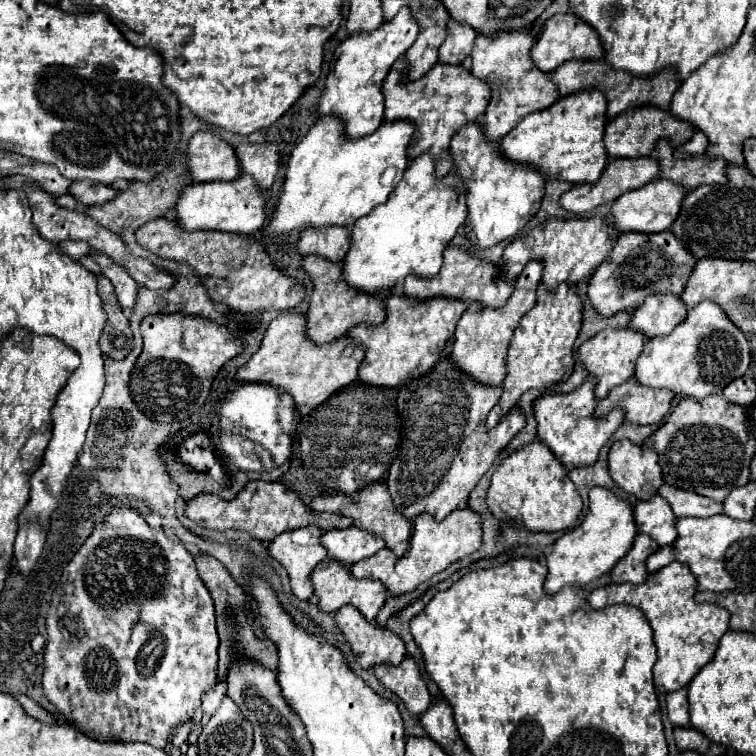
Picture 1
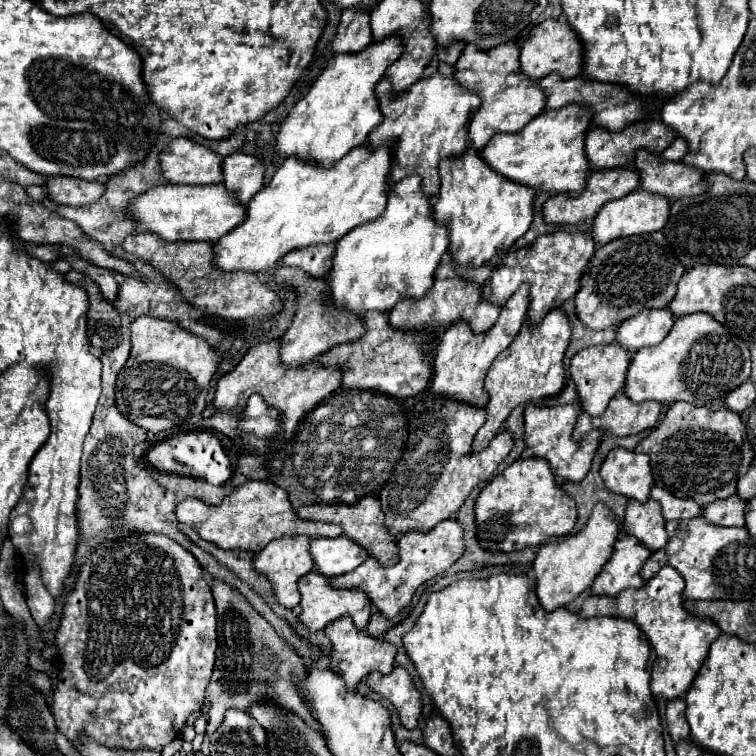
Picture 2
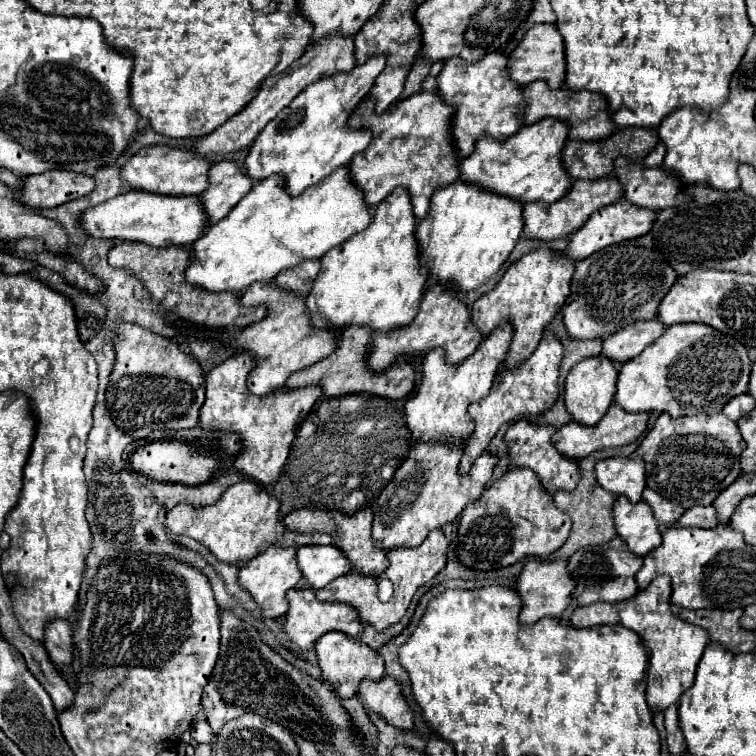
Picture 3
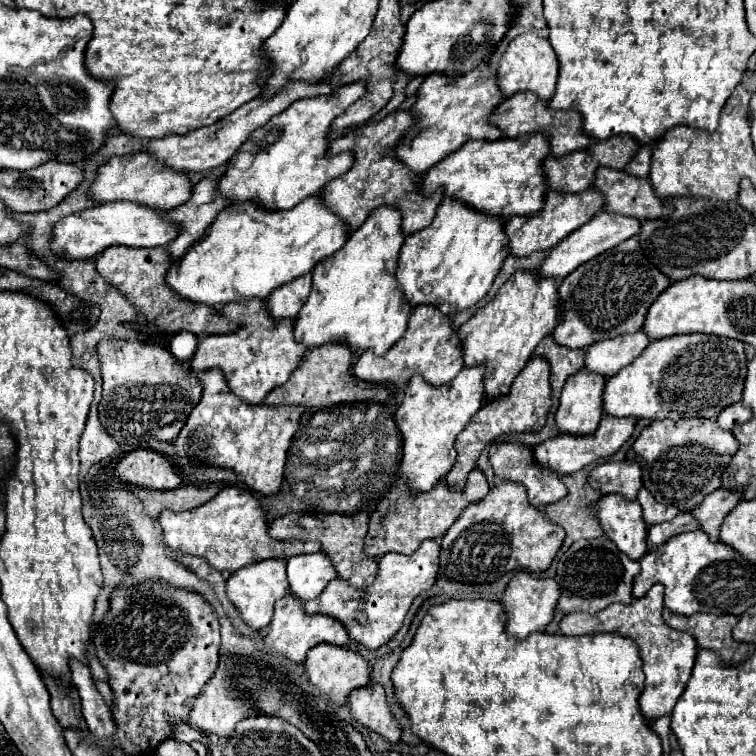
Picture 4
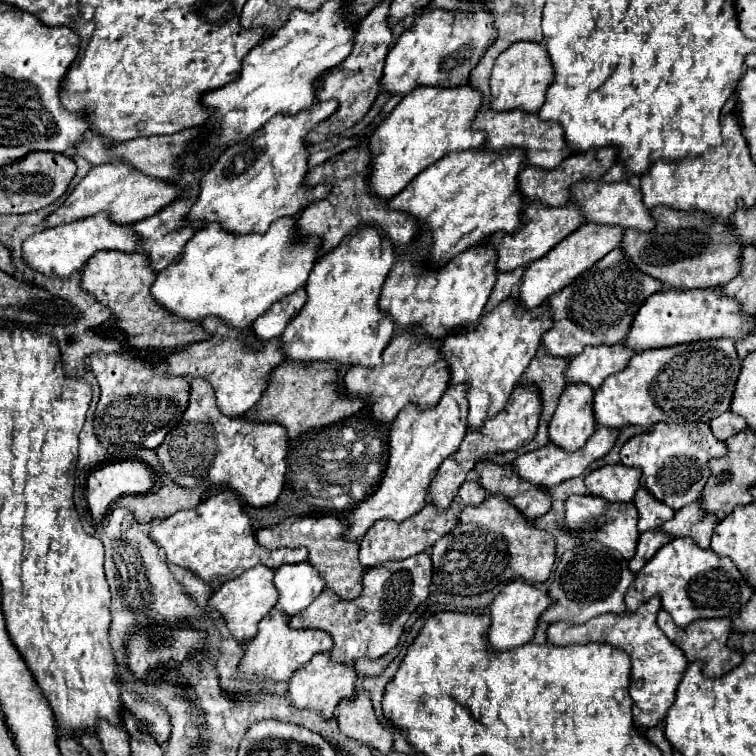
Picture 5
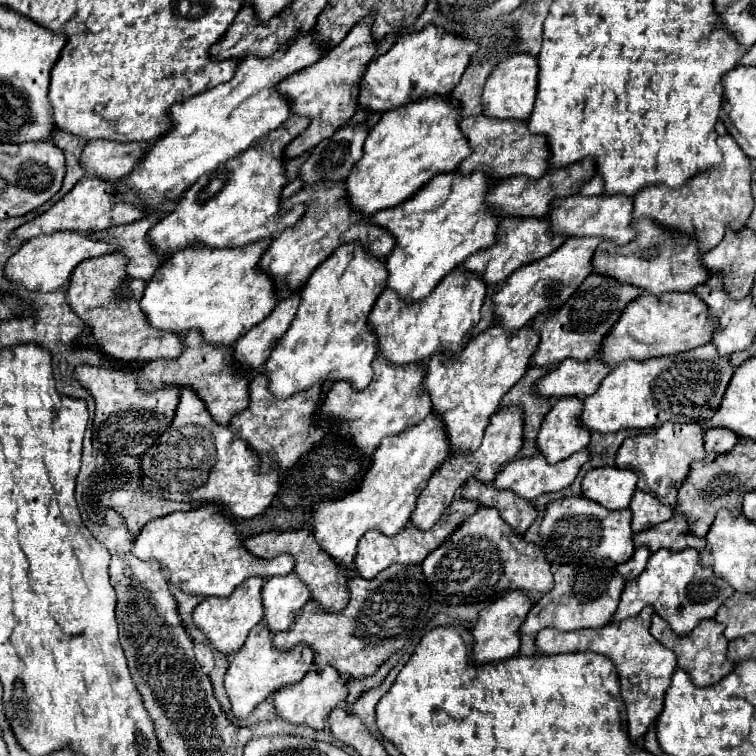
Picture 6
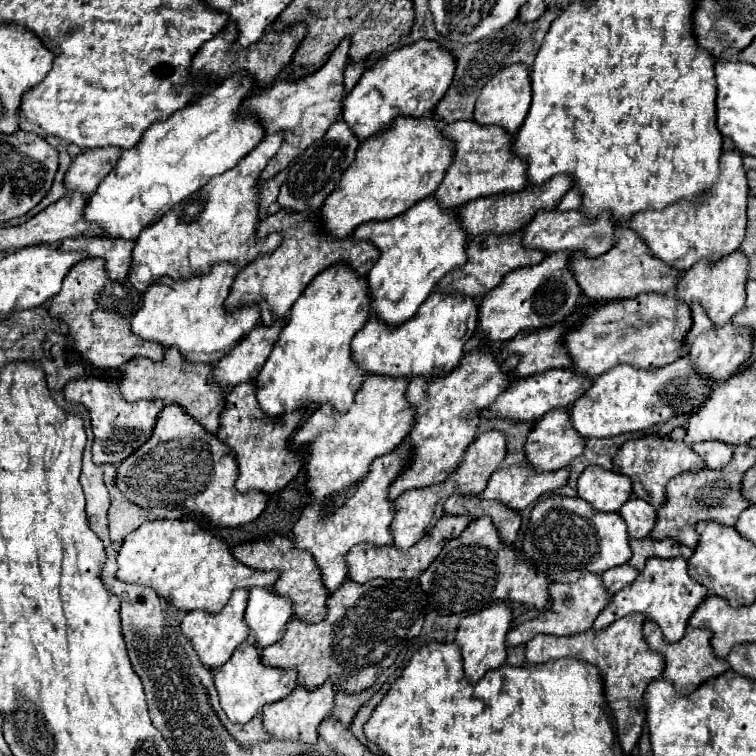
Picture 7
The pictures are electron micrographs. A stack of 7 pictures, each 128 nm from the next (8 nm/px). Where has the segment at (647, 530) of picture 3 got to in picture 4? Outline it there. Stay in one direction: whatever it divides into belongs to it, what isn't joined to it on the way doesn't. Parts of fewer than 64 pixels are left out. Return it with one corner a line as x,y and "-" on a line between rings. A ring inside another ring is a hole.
606,494
590,506
596,514
602,532
612,540
620,552
632,560
640,560
646,554
646,524
642,520
640,504
624,500
620,494

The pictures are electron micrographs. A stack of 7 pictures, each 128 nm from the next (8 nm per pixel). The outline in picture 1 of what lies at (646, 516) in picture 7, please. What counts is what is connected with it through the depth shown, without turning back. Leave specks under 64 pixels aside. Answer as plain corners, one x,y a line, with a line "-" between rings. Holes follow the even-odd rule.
666,484
660,486
658,494
670,504
676,518
686,516
714,516
722,512
722,504
714,500
706,500
704,496
696,496
692,492
684,492
678,488
668,488

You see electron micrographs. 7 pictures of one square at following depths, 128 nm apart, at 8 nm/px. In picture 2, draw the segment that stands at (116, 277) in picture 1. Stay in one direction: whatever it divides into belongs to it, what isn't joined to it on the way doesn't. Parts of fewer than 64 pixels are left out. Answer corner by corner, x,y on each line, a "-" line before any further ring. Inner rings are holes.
84,262
84,272
92,278
92,280
96,280
96,284
100,286
100,292
102,292
102,296
108,300
108,302
112,302
114,298
116,298
116,274
112,272
112,270
106,270
106,268
98,268
98,266
92,266
92,264
86,264

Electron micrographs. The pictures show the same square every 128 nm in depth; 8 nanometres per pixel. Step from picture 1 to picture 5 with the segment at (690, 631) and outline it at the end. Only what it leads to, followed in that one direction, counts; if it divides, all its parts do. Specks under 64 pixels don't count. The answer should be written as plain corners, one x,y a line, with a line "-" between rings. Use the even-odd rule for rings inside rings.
652,598
644,602
636,612
632,614
604,614
598,618
592,618
588,624
572,626
572,624
552,624
546,630
546,642
552,646
572,646
572,644
590,644
590,642
602,642
610,644
614,648
620,648
630,656
632,664
632,678
642,678
644,686
636,688
630,684
630,696
634,700
632,714
636,728
652,728
656,726
668,712
668,708
674,702
676,688
682,680
682,674
688,666
684,660
684,654
680,648
670,644
670,640
656,628
656,614
660,610
660,598

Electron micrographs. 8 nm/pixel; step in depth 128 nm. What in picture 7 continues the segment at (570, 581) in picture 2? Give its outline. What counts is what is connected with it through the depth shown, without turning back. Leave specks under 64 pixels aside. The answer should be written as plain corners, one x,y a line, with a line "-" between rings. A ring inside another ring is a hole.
494,604
490,608
484,608
482,612
466,616
460,622
454,642
460,646
464,674
470,684
476,684
488,670
500,668
506,662
506,632
510,630
510,620
512,610
506,604

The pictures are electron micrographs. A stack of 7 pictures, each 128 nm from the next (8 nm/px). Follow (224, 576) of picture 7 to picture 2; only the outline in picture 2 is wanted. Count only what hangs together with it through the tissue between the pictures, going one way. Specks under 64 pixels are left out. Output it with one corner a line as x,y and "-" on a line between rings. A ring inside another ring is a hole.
244,482
234,488
218,506
208,506
200,500
182,500
176,506
176,520
180,524
192,526
200,538
216,544
222,550
246,550
260,552
268,542
284,536
308,536
308,538
338,538
342,536
340,526
316,524
300,520
292,510
288,496
282,488
270,482

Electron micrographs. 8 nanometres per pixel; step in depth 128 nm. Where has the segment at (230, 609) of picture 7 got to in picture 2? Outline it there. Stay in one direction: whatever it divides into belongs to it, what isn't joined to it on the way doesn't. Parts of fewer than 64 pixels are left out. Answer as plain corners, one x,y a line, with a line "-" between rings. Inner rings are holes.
306,536
280,538
280,540
272,540
264,550
260,550
254,556
254,570
260,576
268,578
276,602
282,604
284,608
296,608
300,604
300,592
296,588
296,582
312,570
312,558
308,558
308,544
310,540

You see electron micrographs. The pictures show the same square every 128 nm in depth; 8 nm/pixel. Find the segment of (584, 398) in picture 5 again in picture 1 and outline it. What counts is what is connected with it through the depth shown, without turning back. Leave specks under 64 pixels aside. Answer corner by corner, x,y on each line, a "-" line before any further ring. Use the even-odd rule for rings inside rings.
622,328
622,330
604,330
578,348
578,358
584,364
588,376
596,378
596,390
594,390
596,400
604,400
612,388
624,384
634,376
634,364
638,354
642,352
642,344
644,336
632,332
630,328

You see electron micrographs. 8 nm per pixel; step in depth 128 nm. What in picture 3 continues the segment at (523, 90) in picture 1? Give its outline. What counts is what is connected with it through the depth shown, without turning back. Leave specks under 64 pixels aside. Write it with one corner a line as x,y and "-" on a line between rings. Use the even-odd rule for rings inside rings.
488,54
480,64
464,64
464,60
448,60
442,72
436,76
438,96
444,104
454,108
452,116
452,146
458,158
466,158
474,152
474,142
480,136
496,140
510,138
518,132
516,104
520,104
520,88
508,80
506,56

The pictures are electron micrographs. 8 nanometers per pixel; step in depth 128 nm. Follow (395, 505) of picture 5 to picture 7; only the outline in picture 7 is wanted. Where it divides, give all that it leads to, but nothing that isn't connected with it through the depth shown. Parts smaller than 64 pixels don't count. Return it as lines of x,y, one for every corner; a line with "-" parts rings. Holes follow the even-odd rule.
398,446
392,450
392,454
380,456
376,462
372,462
370,474
358,484
356,492
344,502
342,508
338,508
332,518
322,520
322,512
318,504
308,504
300,516
300,520
292,528
294,548
306,550
312,554
314,562
318,564
322,572
322,582
328,594
332,594
342,582
344,582
344,556
352,546
358,544
370,544
374,548
392,544
392,536
388,536
390,522
394,518
394,502
388,500
388,486
392,484
394,476
400,474
408,460
410,452
404,446

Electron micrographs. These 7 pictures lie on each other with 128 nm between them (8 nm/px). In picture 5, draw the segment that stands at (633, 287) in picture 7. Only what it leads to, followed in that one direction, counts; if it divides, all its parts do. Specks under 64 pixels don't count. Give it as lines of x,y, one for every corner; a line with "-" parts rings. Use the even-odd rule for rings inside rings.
652,208
652,218
656,220
656,228
648,232
632,232
624,230
622,238
622,252
624,256
644,274
652,276
654,280
662,282
666,288
716,288
720,284
726,284
736,276
736,268
740,268
740,248
736,244
724,244
728,238
728,224
724,220
712,220
712,216
700,216
700,212
672,212
670,208

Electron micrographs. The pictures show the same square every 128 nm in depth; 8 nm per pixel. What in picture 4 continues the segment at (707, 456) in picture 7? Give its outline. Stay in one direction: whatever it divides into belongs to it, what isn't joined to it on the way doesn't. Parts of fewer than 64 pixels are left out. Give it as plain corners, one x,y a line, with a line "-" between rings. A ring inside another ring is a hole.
736,402
736,404
728,406
728,408
724,408
724,412
720,412
720,416
718,416
718,426
720,426
722,430
732,430
732,428
748,422
750,418
752,418
750,408
744,408
740,402

